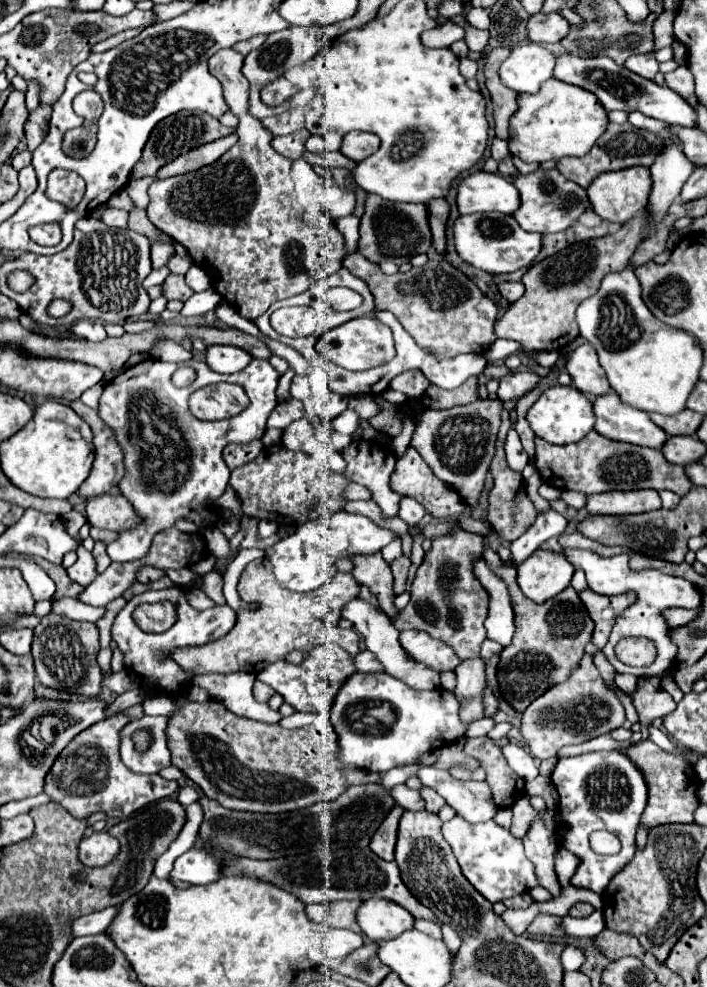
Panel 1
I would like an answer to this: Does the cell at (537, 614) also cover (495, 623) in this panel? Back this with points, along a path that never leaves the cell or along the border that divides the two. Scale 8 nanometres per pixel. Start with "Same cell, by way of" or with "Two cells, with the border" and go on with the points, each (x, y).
Two cells, with the border (482, 557), (487, 562), (489, 569), (506, 583), (510, 600), (512, 601), (515, 632), (512, 643), (507, 648), (504, 648)

